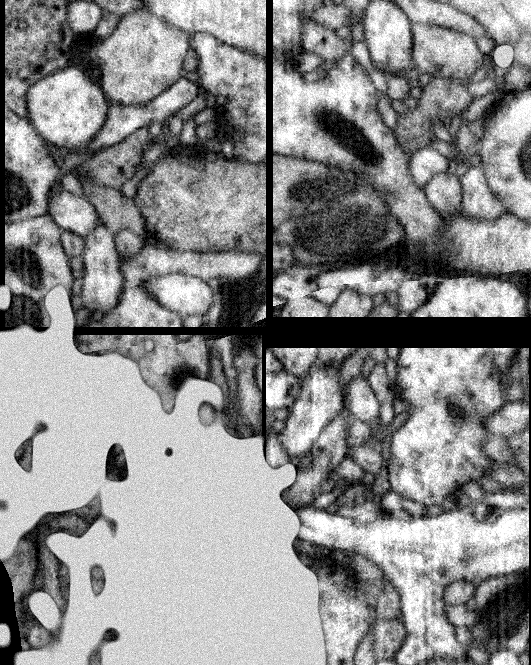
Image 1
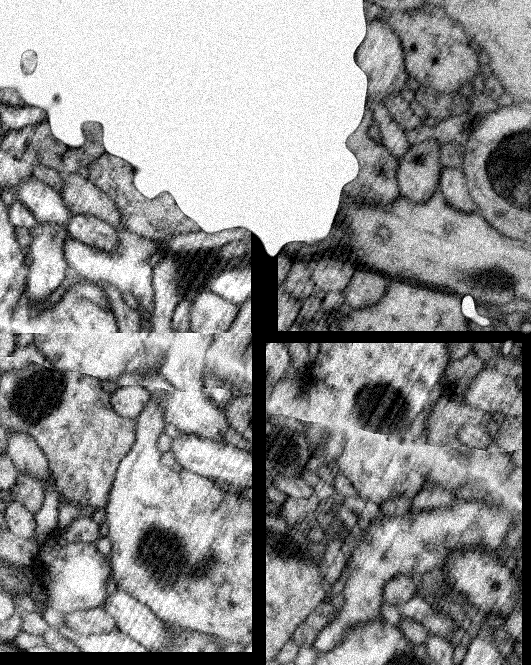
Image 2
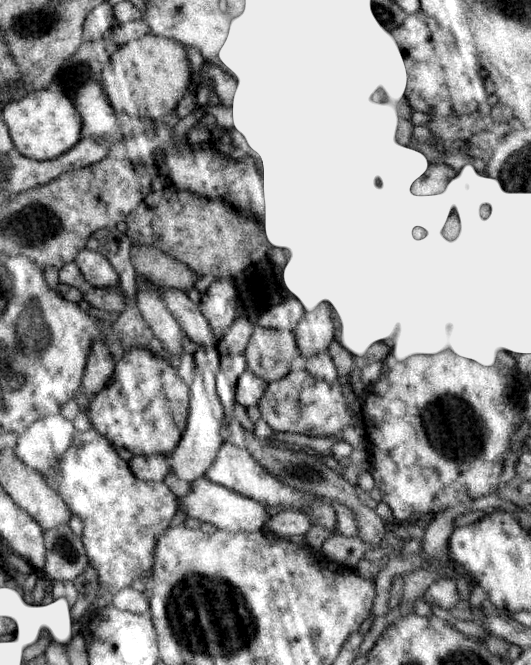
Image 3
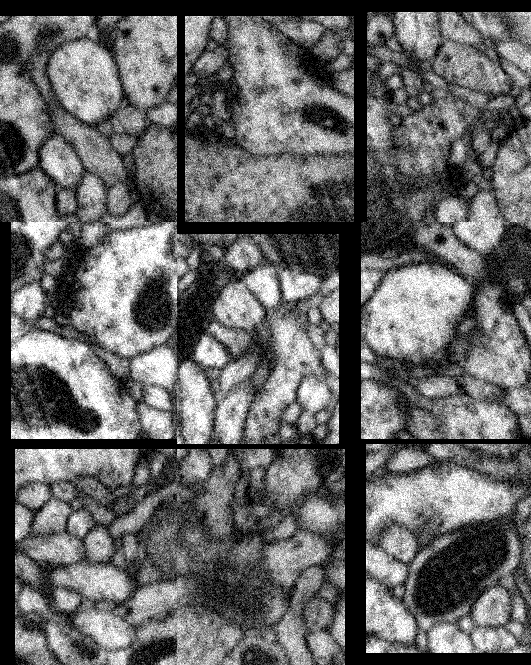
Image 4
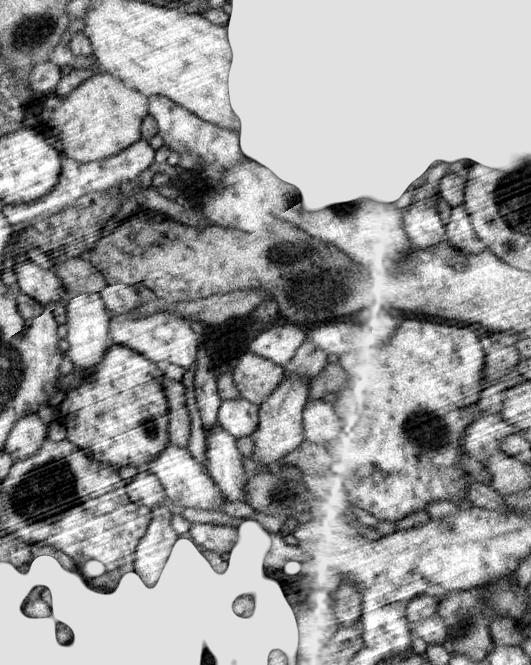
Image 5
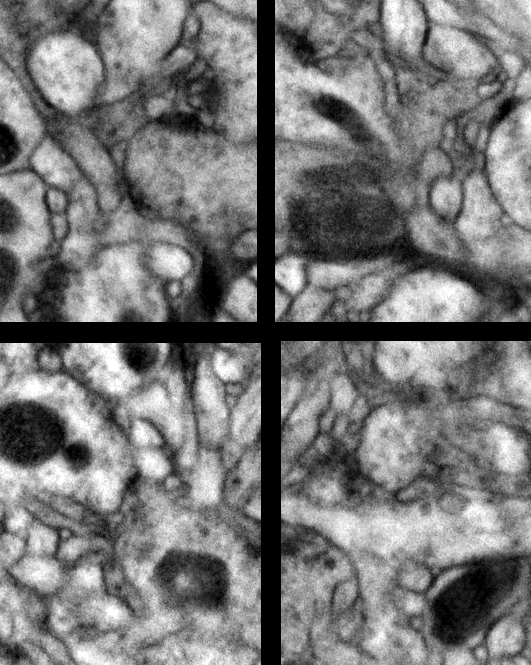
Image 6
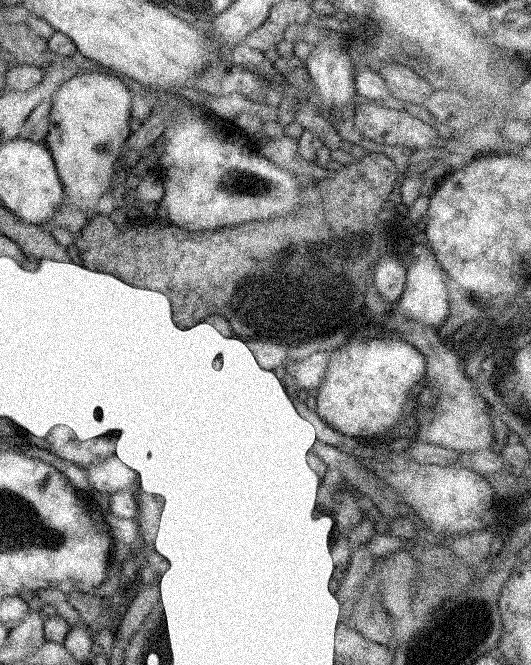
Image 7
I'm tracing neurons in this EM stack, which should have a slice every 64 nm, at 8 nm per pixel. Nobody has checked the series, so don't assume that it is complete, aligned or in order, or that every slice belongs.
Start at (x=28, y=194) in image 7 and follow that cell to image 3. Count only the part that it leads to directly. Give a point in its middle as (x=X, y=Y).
(x=44, y=125)

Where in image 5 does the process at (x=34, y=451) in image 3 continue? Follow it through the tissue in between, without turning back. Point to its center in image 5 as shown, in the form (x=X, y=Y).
(x=26, y=437)

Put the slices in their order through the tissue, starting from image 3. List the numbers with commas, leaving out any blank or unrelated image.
3, 2, 5, 1, 6, 4, 7

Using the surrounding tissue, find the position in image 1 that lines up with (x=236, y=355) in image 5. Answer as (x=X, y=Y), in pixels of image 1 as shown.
(x=253, y=307)

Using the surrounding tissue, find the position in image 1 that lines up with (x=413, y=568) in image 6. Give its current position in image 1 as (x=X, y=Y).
(x=453, y=581)

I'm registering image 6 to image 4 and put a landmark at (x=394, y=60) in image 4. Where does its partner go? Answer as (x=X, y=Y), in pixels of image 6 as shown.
(x=382, y=48)

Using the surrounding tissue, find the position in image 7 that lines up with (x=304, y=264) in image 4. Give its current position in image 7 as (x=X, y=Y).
(x=277, y=335)

